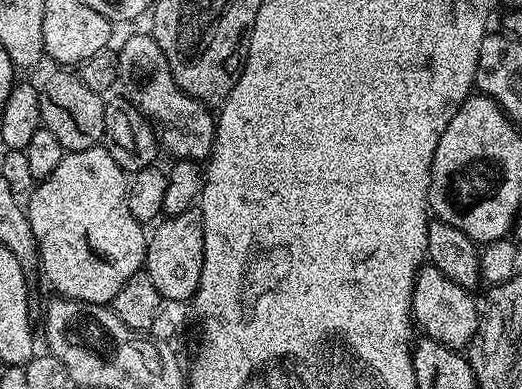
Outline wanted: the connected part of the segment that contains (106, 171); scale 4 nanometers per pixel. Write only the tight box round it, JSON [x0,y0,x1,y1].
[27,146,147,306]

